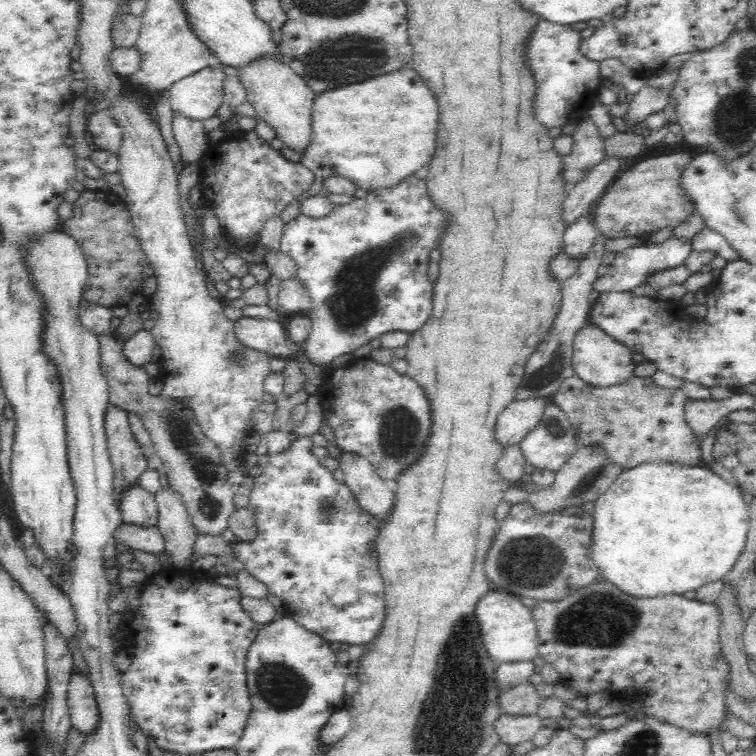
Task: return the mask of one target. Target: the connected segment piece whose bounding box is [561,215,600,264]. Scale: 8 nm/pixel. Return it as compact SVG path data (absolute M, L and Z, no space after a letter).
M590 215L582 216L576 224L566 228L563 234L561 250L574 257L578 264L590 252L599 232L592 226Z

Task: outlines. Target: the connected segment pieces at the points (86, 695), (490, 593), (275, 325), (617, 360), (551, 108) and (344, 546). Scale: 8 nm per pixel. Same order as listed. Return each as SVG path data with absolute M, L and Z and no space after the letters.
M76 672L67 690L71 727L84 738L93 738L102 726L102 713L89 678Z
M490 588L474 606L474 618L478 625L481 645L486 650L494 668L501 662L526 659L537 656L537 630L530 609L521 603L519 597L506 591Z
M242 316L234 324L238 339L250 350L263 350L270 353L272 357L286 359L289 356L286 334L280 322Z
M590 319L573 334L572 348L574 372L594 385L610 386L632 375L635 365L631 357L633 352Z
M538 19L527 32L522 45L522 63L533 80L531 117L546 129L575 124L587 117L598 88L599 64L580 55L579 32L570 25Z
M311 438L294 440L292 450L270 455L263 472L254 478L247 507L254 513L258 534L255 540L231 545L242 566L265 584L267 592L277 596L289 615L330 642L361 646L380 634L386 618L385 588L378 576L377 544L380 524L360 508L349 486L334 479L312 454Z

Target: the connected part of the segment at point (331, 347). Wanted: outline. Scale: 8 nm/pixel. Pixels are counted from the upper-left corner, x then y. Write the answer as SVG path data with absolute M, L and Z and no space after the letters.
M409 174L400 182L368 190L360 198L346 204L333 204L319 217L299 213L283 224L280 250L297 266L297 277L308 289L312 330L305 338L306 356L312 362L324 364L368 343L385 332L413 333L432 314L434 282L428 276L432 252L442 246L452 226L450 210L431 198L426 178Z

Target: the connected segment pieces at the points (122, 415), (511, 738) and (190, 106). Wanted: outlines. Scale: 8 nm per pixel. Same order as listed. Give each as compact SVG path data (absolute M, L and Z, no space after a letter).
M110 401L104 408L104 433L110 465L114 470L111 482L113 503L120 509L124 494L136 486L138 477L147 470L148 464L131 432L127 411Z
M536 714L532 716L500 715L493 722L494 732L500 741L511 748L530 742L534 734L543 727L541 718Z
M205 68L183 78L168 90L168 100L175 114L190 120L206 120L215 116L223 103L224 71L222 68Z

